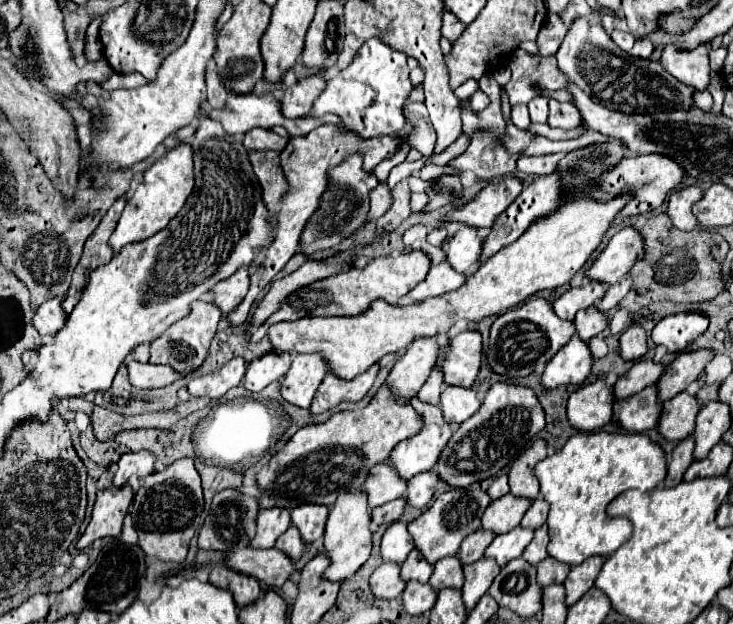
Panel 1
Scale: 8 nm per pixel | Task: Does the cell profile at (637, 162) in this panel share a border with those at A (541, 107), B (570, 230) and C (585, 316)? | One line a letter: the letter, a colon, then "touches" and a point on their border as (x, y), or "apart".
A: apart
B: touches (614, 195)
C: apart

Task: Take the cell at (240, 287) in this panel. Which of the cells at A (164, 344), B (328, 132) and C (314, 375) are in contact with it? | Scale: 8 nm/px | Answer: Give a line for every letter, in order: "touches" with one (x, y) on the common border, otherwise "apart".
A: touches (219, 309)
B: touches (245, 294)
C: apart

